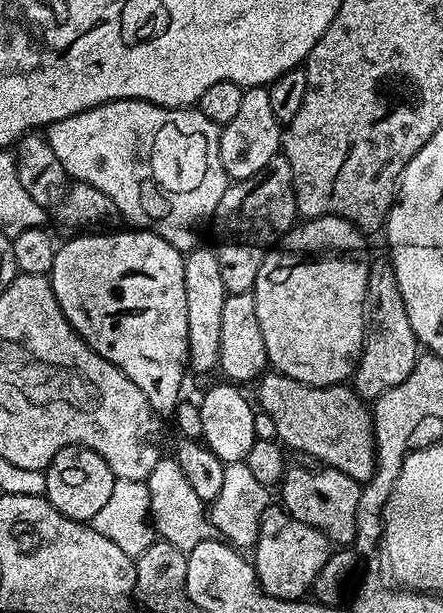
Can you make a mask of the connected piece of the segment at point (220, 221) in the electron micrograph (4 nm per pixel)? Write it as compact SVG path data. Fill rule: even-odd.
M284 155L273 157L265 172L228 185L223 191L223 199L219 199L219 207L213 213L211 225L217 228L221 237L257 237L258 242L225 241L216 246L219 272L223 275L226 294L252 290L267 252L266 247L272 246L275 239L284 237L298 217L291 163Z

